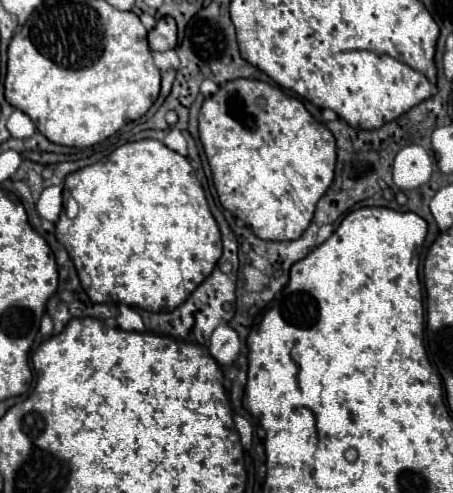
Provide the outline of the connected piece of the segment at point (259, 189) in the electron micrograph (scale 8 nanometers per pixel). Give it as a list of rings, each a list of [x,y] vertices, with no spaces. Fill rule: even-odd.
[[[254,79],[228,81],[216,95],[208,97],[200,109],[200,141],[212,169],[212,181],[224,209],[242,219],[260,239],[290,241],[298,239],[310,225],[318,199],[326,193],[334,179],[336,141],[334,135],[306,111],[302,101],[280,87],[272,87]],[[256,97],[264,97],[268,105],[260,109]]]

